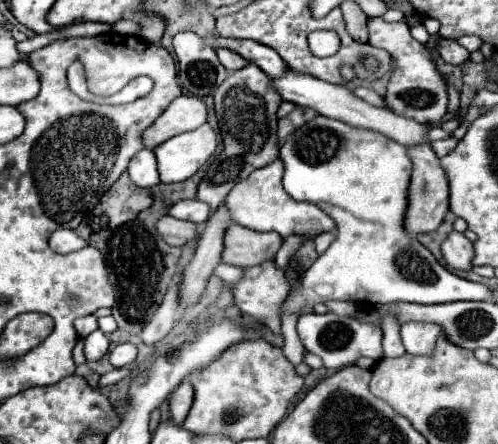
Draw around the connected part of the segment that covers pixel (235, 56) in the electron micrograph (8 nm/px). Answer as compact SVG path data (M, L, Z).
M215 47L215 53L217 53L219 61L223 63L223 67L227 67L227 71L237 71L247 65L247 59L243 59L239 53L235 53L227 47Z

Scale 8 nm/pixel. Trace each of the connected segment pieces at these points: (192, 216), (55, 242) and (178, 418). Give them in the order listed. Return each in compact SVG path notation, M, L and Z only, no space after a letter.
M179 201L169 209L169 215L177 219L187 219L193 223L205 223L211 215L211 207L203 201Z
M57 229L49 237L49 245L57 253L73 253L73 251L87 247L87 241L81 239L79 235L75 235L75 231L71 231L71 229Z
M185 379L171 395L169 399L169 413L171 413L171 419L175 423L181 423L185 417L187 417L187 411L191 409L191 403L193 403L193 387L191 383Z

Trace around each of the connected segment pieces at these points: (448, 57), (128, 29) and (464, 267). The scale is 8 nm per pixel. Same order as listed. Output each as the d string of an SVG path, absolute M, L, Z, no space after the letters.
M439 37L439 39L437 39L437 51L439 51L441 59L443 59L445 63L451 63L451 65L461 65L461 63L465 63L465 61L469 59L469 51L463 49L463 47L461 47L457 41L453 41L453 39L443 39L443 37Z
M121 19L119 23L113 25L113 31L115 31L115 33L129 33L129 35L135 35L137 29L139 29L139 25L137 25L137 21L133 21L133 19Z
M453 231L441 245L443 251L443 259L449 267L453 269L461 269L461 271L471 271L473 269L473 257L475 257L475 249L473 243L463 235Z

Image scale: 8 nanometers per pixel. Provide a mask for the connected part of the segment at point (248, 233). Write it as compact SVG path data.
M231 225L225 235L223 261L237 267L255 267L275 259L283 239L277 233L257 233L253 229Z

